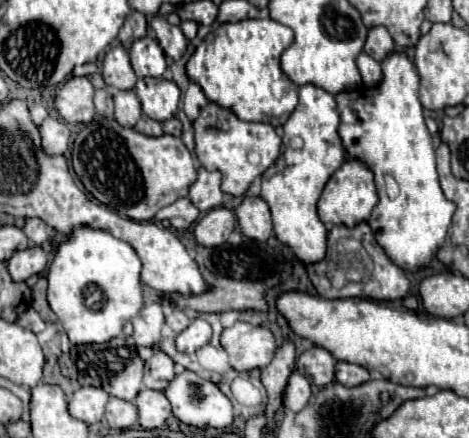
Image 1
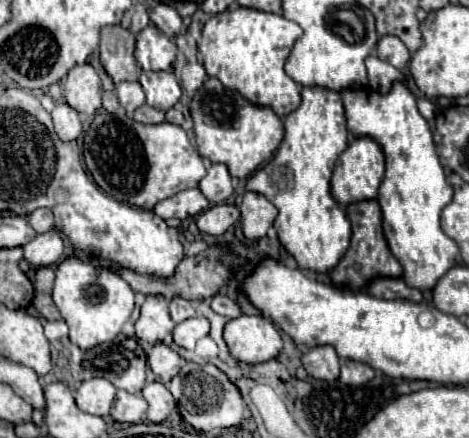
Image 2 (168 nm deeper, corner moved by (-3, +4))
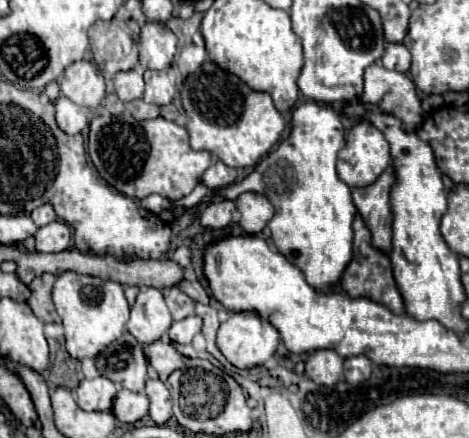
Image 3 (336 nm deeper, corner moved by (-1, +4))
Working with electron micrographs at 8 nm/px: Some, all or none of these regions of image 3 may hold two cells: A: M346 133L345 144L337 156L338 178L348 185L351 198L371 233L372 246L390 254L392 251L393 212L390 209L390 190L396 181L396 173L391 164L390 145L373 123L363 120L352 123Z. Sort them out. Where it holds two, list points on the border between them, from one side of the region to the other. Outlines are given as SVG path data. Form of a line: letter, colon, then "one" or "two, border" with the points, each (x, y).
A: two, border (391, 165), (366, 186), (350, 189)

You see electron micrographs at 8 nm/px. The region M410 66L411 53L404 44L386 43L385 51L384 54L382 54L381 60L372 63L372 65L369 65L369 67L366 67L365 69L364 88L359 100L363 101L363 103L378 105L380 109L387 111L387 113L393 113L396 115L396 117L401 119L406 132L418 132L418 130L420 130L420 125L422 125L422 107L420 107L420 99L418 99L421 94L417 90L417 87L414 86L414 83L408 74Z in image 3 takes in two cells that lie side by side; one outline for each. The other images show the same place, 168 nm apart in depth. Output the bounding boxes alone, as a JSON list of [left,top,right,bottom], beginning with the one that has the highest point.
[[380,43,411,74],[359,61,422,132]]

